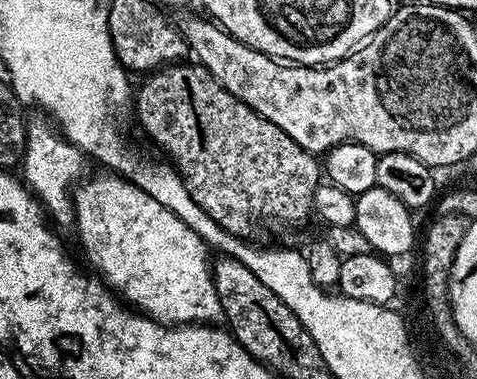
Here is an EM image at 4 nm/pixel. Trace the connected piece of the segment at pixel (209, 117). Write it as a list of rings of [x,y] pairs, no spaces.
[[[197,64],[186,65],[159,66],[157,70],[147,73],[143,77],[146,79],[143,80],[142,87],[139,90],[137,87],[136,102],[138,98],[138,122],[142,125],[143,132],[171,158],[167,159],[173,163],[184,180],[192,200],[196,200],[196,204],[200,204],[200,208],[204,208],[204,212],[208,212],[208,216],[212,216],[212,220],[216,220],[216,224],[220,224],[220,228],[239,236],[249,235],[248,232],[253,228],[257,218],[271,218],[274,222],[302,222],[306,217],[311,217],[314,208],[314,193],[320,185],[319,159],[315,155],[309,154],[304,148],[300,148],[300,144],[296,144],[296,140],[292,140],[292,136],[288,136],[288,132],[276,128],[276,124],[264,120],[264,116],[260,116],[255,110],[248,108],[248,104],[244,104],[244,100],[236,100],[236,96],[232,96],[232,92],[228,92],[228,88],[224,88],[224,84],[220,84],[216,80],[216,76],[212,76],[212,72],[208,72]]]

